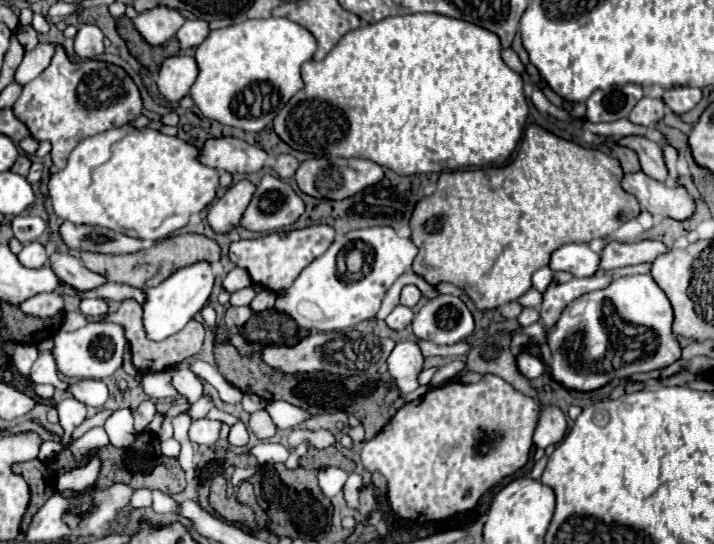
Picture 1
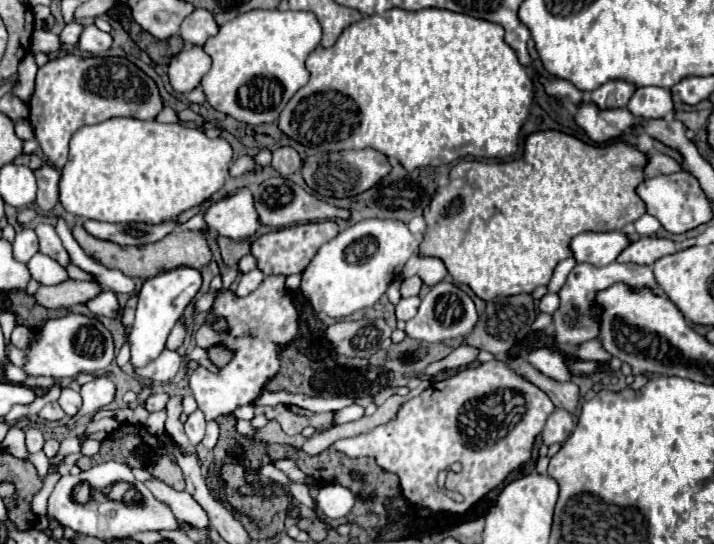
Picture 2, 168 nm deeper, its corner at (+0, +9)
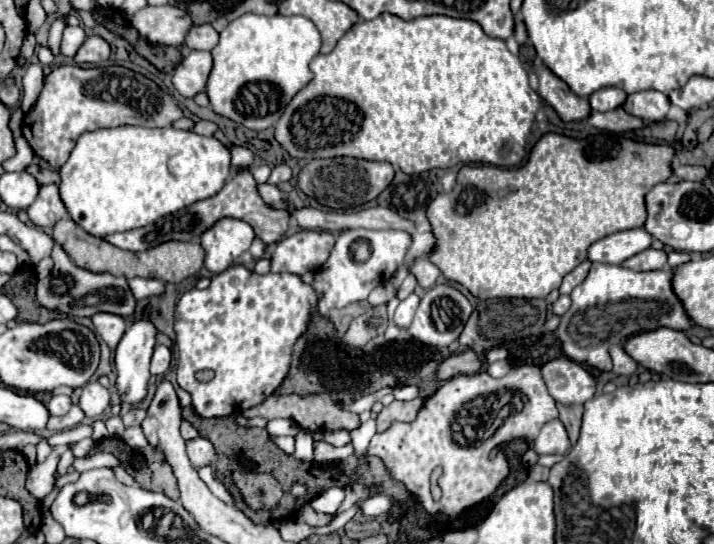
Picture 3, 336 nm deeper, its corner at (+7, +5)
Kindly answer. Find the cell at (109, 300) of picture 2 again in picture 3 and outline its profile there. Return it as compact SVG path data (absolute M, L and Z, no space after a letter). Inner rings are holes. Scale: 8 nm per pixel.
M99 312L91 320L93 320L93 326L95 326L95 332L107 342L107 346L111 348L111 354L113 354L121 336L127 330L127 322L121 316L109 316L105 312Z

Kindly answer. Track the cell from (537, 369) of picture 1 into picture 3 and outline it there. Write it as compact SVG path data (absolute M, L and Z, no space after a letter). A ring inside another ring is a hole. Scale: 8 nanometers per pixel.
M569 358L551 360L541 368L541 372L549 394L563 406L585 404L595 394L593 376L581 364Z

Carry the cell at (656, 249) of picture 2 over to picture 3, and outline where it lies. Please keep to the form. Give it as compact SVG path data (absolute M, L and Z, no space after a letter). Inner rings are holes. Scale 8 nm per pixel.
M647 248L645 252L639 252L637 256L631 256L629 260L623 262L625 268L631 268L635 272L643 272L643 270L661 270L667 264L667 252L665 250L655 250L655 248Z

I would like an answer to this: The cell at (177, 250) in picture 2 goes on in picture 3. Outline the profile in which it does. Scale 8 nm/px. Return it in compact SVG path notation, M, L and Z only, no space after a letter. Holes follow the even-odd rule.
M61 218L53 226L53 240L63 246L63 250L71 256L71 260L89 272L109 272L113 276L143 276L143 278L159 278L163 282L181 282L203 268L205 252L201 244L195 242L173 242L159 244L157 248L149 248L149 252L125 252L103 238L95 238L79 228L71 218Z

